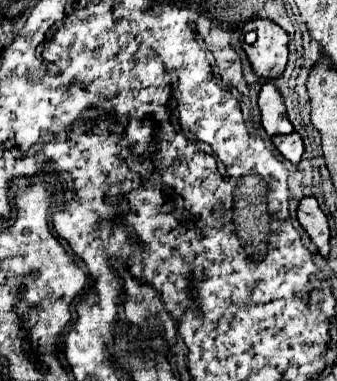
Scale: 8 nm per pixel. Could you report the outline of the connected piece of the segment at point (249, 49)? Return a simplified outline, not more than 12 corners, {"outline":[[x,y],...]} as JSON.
{"outline":[[254,18],[242,40],[256,76],[276,78],[288,60],[288,34],[266,18]]}

